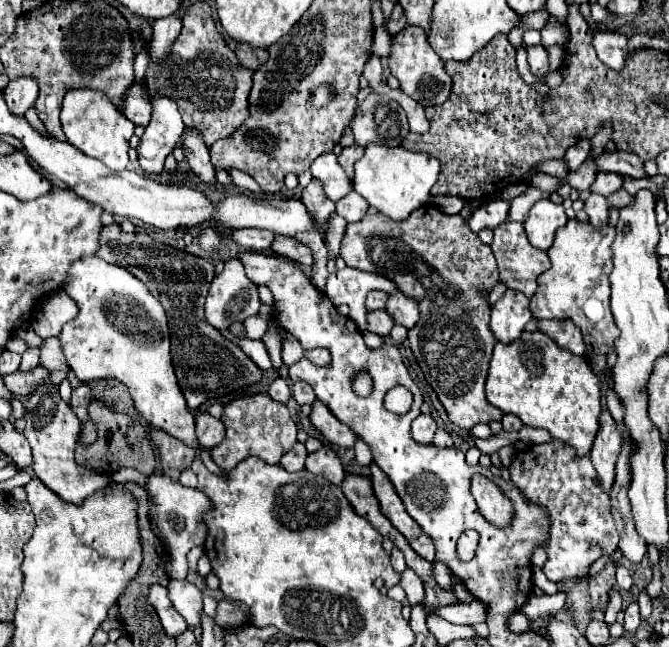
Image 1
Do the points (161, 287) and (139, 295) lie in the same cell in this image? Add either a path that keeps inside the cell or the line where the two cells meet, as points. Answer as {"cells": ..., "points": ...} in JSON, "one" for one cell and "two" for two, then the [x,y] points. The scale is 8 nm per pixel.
{"cells":"two","points":[[114,265],[128,269],[130,273],[134,274],[134,277],[137,277],[144,285],[148,286],[150,293],[157,297],[164,306],[169,327]]}

